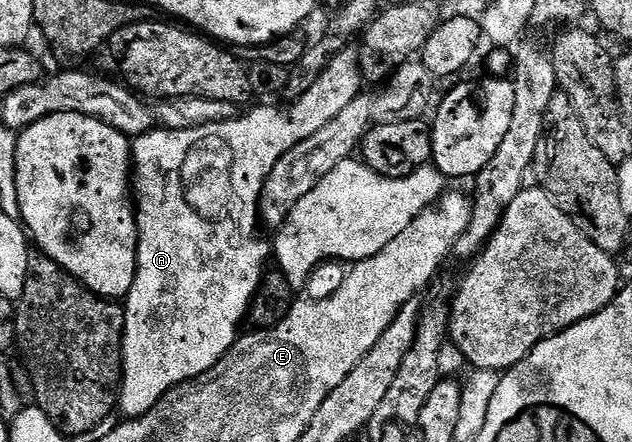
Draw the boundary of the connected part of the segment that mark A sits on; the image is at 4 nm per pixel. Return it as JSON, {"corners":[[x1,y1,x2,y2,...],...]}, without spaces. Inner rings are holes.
{"corners":[[346,49,339,52,330,64,327,65,318,81,299,101,288,105,276,105,277,107,257,107,254,111,238,114,237,118,231,121,221,121,215,125,203,125,199,129,187,129,186,131,166,131,164,129,154,129,145,135,138,135,131,143,131,191,135,196,135,214,137,217,137,272,135,281,131,285,129,294,123,300,125,309,125,336,121,338,121,393,119,396,119,411,122,416,129,419,137,419,141,415,146,415,159,400,172,387,177,387,180,383,186,383,188,379,199,377,207,373,214,365,226,355,233,344,239,338,242,330,241,322,246,322,249,306,257,293,257,288,261,286,261,280,266,274,267,266,265,262,270,262,271,247,261,240,261,235,257,232,259,228,258,207,260,205,260,195,263,193,264,182,271,175,275,163,289,149,294,149,301,141,305,141,313,134,334,120,336,116,357,95,362,94,363,80,361,78,361,64,356,50]]}

